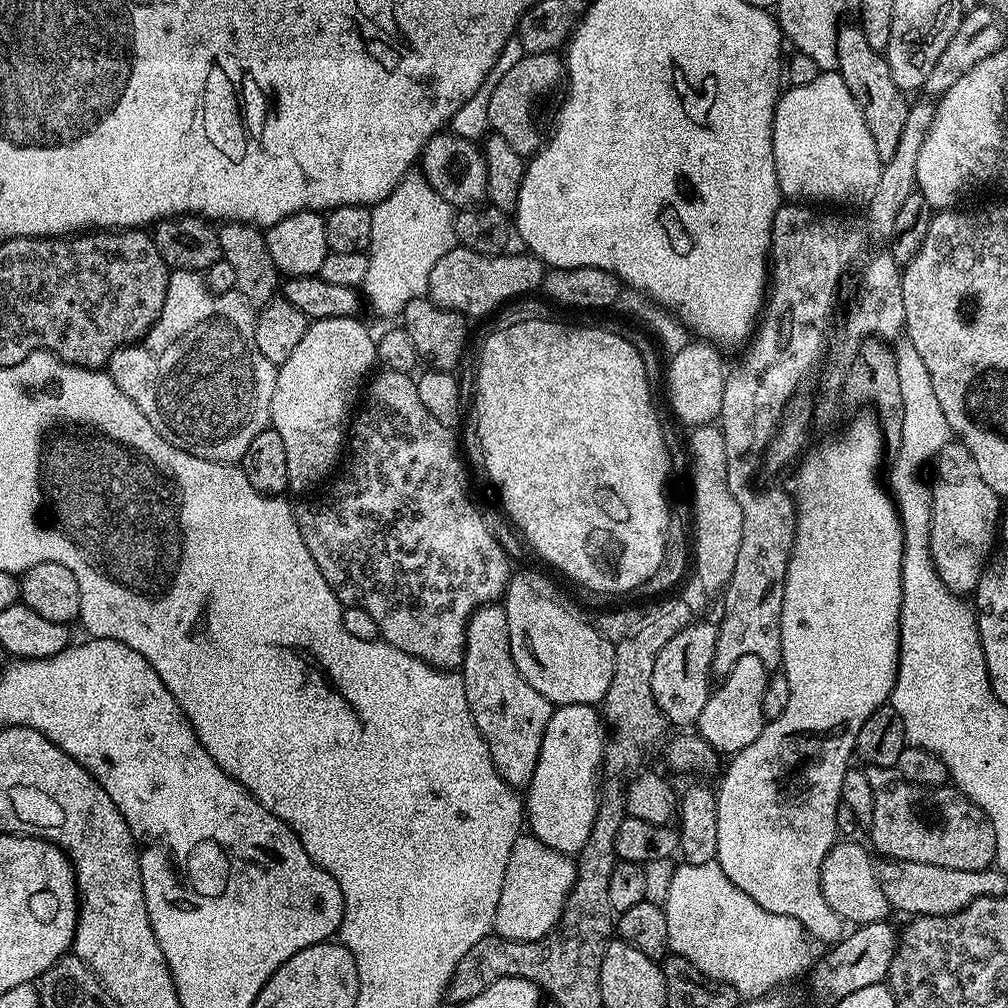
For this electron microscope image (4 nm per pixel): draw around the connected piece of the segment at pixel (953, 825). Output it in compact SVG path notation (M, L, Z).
M872 770L867 778L872 787L874 810L870 827L872 827L871 847L884 855L884 858L905 860L906 862L930 862L930 866L942 866L946 870L982 870L989 867L994 860L994 834L988 825L988 819L979 808L974 807L952 786L922 788L917 784L901 782L899 779L887 780L885 773Z

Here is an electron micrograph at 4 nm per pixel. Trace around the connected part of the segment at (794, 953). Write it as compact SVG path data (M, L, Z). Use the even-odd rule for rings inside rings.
M713 862L694 866L681 863L670 878L669 893L662 903L666 914L666 934L668 947L675 955L686 958L702 974L715 980L734 986L734 990L742 998L759 998L769 995L779 984L792 980L799 972L807 973L810 968L807 944L810 944L803 926L786 914L770 914L754 902L754 898L746 898L738 886L734 886L722 874L720 865Z

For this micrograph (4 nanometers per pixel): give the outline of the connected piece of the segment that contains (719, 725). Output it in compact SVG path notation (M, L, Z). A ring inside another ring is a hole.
M747 654L738 658L728 669L728 677L720 684L720 689L713 691L708 697L698 721L698 735L706 741L717 754L735 754L741 752L763 730L766 723L761 710L762 690L766 690L766 682L770 672L762 662L753 655Z

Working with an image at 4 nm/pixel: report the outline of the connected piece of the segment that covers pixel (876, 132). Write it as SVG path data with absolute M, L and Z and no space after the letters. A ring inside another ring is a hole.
M844 26L839 29L836 52L838 73L865 120L873 146L876 148L876 155L880 158L891 156L902 132L902 126L906 124L906 114L910 107L909 101L904 101L907 100L905 93L901 92L894 82L887 59L881 53L875 52L866 42L864 32L859 26Z

